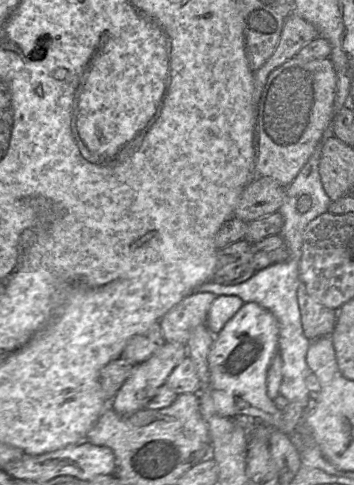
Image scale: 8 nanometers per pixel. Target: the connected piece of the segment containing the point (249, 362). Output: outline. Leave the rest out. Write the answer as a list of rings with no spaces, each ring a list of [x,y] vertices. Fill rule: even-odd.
[[[255,302],[244,303],[243,306],[235,313],[235,315],[230,320],[228,320],[228,322],[225,324],[222,330],[217,335],[214,336],[214,343],[208,355],[208,365],[211,375],[211,394],[213,397],[216,412],[219,415],[229,418],[235,418],[238,415],[246,415],[251,417],[253,420],[256,420],[257,425],[267,425],[277,430],[283,431],[282,410],[278,409],[274,405],[273,400],[267,394],[267,372],[272,362],[272,359],[278,353],[278,344],[279,344],[279,327],[278,327],[277,319],[269,310],[263,308],[262,306],[260,306]],[[240,399],[245,400],[248,403],[248,406],[240,407],[239,406]]]

